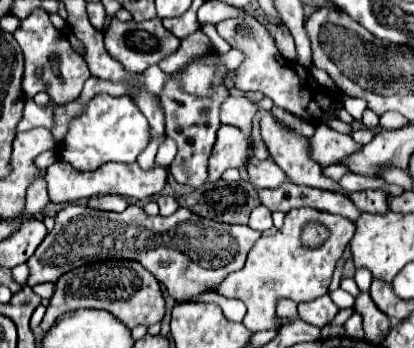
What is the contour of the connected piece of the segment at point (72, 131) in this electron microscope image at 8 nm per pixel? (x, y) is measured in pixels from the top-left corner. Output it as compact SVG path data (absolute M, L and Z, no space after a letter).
M100 93L92 97L82 113L68 125L64 141L58 145L58 159L78 171L94 171L108 161L134 163L150 143L150 125L132 97L112 97Z

